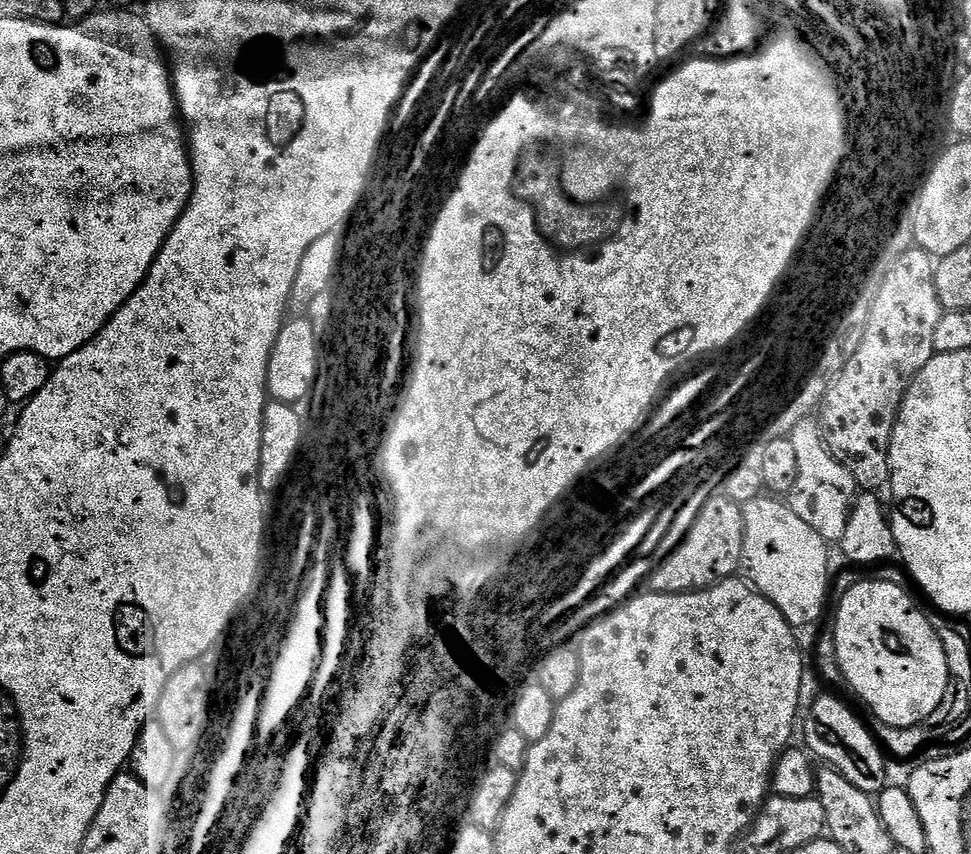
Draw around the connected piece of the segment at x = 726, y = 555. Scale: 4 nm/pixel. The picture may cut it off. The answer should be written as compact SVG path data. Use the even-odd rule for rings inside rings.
M715 496L700 509L686 539L663 561L652 576L649 589L674 593L700 591L731 579L741 567L744 552L744 514L741 505L725 496ZM737 570L737 572L735 572Z

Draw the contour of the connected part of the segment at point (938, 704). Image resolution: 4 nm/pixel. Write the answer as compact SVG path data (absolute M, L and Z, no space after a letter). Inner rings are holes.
M860 580L853 588L848 588L844 592L844 597L840 600L840 605L836 608L836 653L838 654L838 666L843 683L848 683L854 691L860 695L860 700L884 723L888 728L909 728L915 724L921 724L934 710L945 707L944 695L950 692L950 677L948 674L948 663L946 662L946 650L942 650L942 642L936 633L937 625L928 621L928 616L899 588L896 584L891 584L888 580Z

